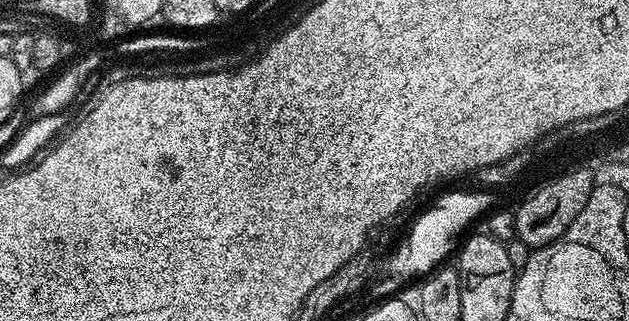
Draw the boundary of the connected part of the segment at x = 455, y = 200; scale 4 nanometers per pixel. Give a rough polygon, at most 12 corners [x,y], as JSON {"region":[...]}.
{"region":[[454,190],[416,218],[379,292],[435,271],[458,236],[494,207]]}

